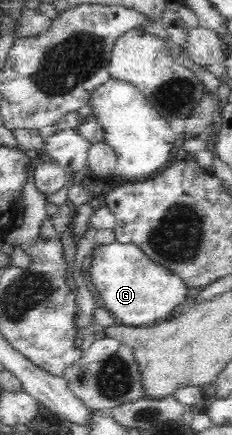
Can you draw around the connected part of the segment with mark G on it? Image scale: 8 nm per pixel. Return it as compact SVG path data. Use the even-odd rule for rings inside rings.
M114 241L110 245L98 245L92 248L92 266L88 272L88 284L95 289L99 303L106 310L114 314L117 325L126 325L130 327L151 326L169 319L175 314L180 306L190 301L190 286L168 267L159 265L134 244L123 244Z

